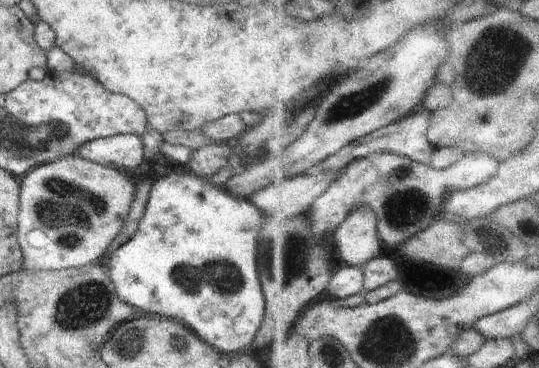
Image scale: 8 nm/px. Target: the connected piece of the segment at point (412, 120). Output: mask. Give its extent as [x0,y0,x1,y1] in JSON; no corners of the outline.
[324,112,434,172]

